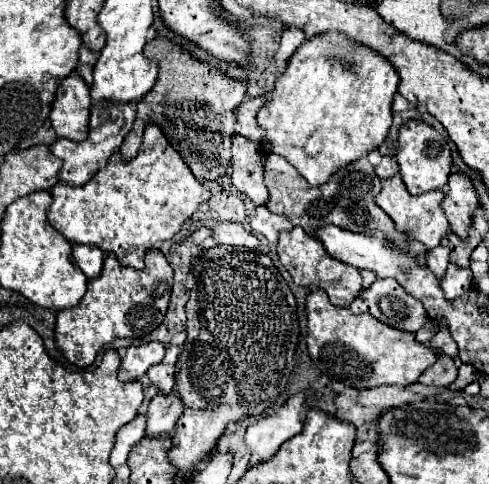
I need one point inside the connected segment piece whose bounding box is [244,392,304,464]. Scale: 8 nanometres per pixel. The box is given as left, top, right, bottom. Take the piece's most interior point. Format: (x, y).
(264, 436)

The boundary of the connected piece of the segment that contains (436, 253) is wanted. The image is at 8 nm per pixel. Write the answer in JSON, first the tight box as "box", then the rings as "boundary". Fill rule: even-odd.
{"box":[426,246,450,278],"boundary":[[[436,246],[436,248],[432,248],[432,250],[426,254],[426,266],[428,266],[438,278],[442,278],[444,272],[446,272],[448,254],[450,254],[450,250],[444,248],[444,246]]]}

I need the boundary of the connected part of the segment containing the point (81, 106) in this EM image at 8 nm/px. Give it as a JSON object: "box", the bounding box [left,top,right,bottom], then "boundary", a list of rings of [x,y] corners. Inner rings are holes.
{"box":[50,72,92,142],"boundary":[[[72,72],[60,84],[56,92],[56,100],[52,104],[50,120],[56,134],[62,138],[70,138],[74,142],[86,140],[90,104],[92,100],[90,100],[88,84],[76,72]]]}

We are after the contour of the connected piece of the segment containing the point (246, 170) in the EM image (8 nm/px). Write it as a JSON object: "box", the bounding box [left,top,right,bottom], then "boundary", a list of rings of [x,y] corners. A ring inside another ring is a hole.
{"box":[232,134,268,206],"boundary":[[[240,134],[232,136],[232,184],[256,206],[262,206],[268,200],[268,190],[262,182],[264,168],[260,160],[260,144],[250,142]]]}

